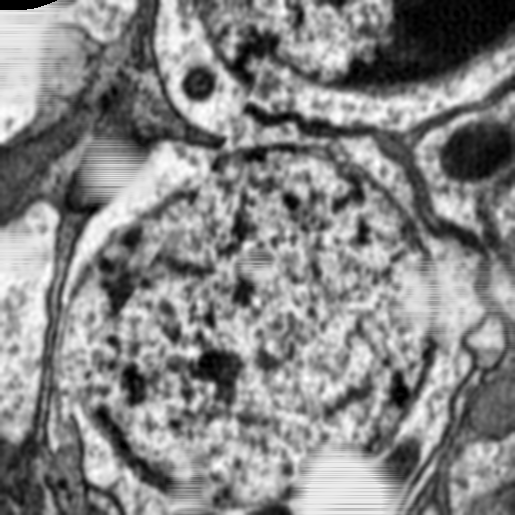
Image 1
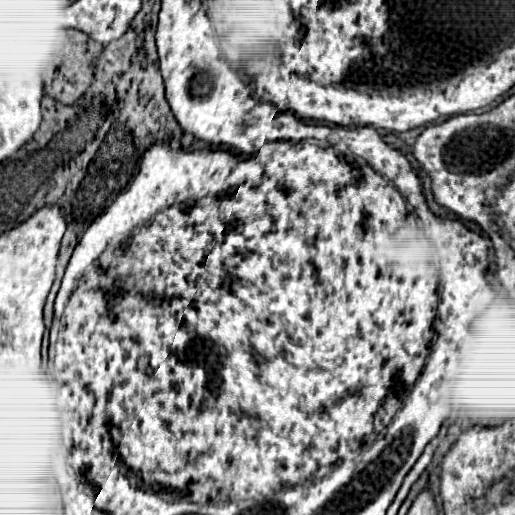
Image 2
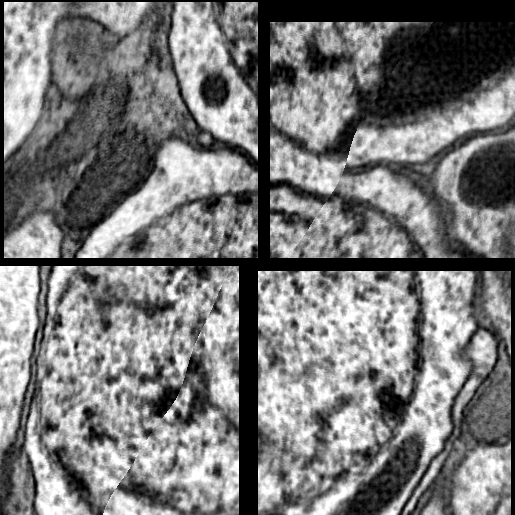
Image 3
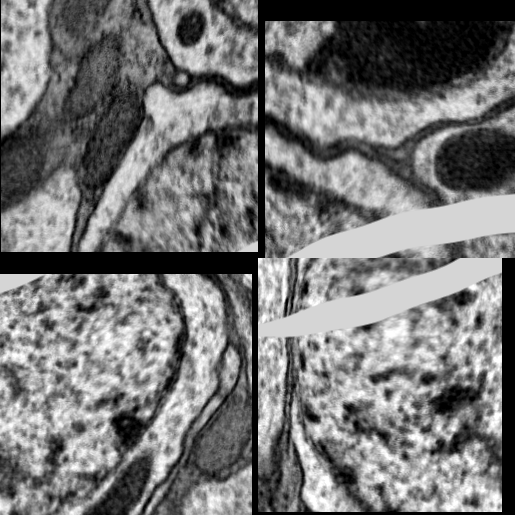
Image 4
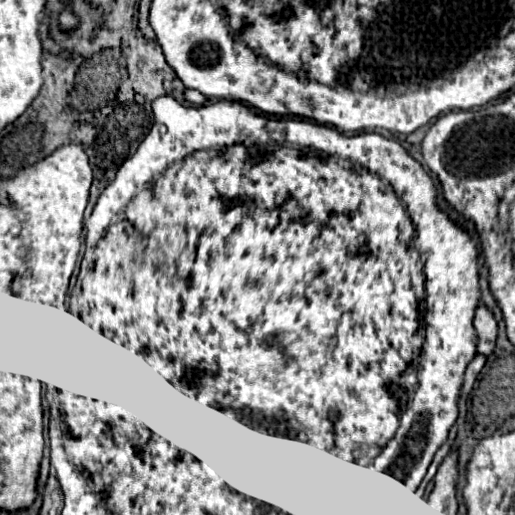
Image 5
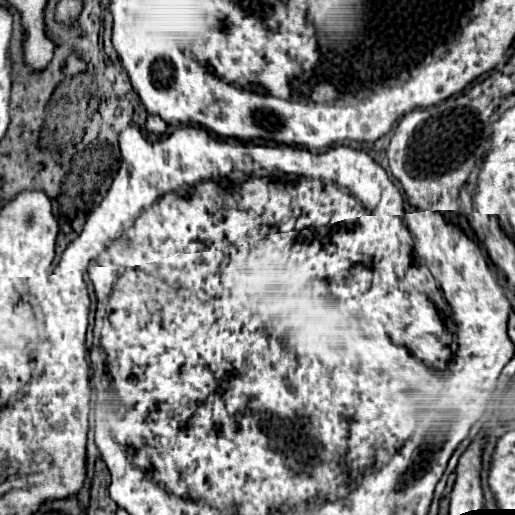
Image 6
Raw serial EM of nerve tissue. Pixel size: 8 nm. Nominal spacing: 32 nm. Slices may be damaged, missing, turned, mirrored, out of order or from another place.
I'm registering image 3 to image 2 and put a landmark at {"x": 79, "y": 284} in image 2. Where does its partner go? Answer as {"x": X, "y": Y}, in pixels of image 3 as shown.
{"x": 68, "y": 289}

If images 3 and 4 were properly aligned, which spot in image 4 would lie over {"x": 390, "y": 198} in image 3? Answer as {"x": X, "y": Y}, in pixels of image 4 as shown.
{"x": 366, "y": 191}

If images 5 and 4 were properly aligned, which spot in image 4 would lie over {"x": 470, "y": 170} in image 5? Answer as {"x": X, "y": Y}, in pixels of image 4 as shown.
{"x": 473, "y": 181}

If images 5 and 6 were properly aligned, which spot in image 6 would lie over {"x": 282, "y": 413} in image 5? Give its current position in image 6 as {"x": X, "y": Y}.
{"x": 298, "y": 418}

